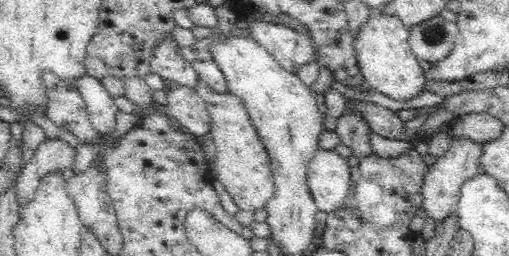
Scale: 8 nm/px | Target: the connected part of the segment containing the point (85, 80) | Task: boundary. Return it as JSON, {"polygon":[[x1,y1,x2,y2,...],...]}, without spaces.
{"polygon":[[87,74,72,78,72,83,81,91,88,112,89,124,99,138,110,135,115,128,117,106,113,103,108,90,98,81]]}

